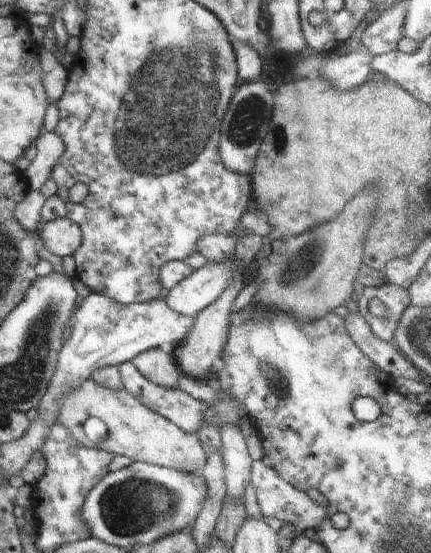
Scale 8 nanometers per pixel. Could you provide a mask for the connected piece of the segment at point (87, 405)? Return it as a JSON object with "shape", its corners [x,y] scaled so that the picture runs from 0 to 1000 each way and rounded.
{"shape":[[[213,685],[186,693],[146,720],[146,725],[139,725],[139,752],[130,763],[153,772],[193,807],[251,816],[267,823],[288,823],[309,834],[452,857],[466,855],[478,839],[480,810],[464,799],[457,785],[425,781],[392,759],[325,731],[288,702],[276,707],[248,703],[225,696]]]}

